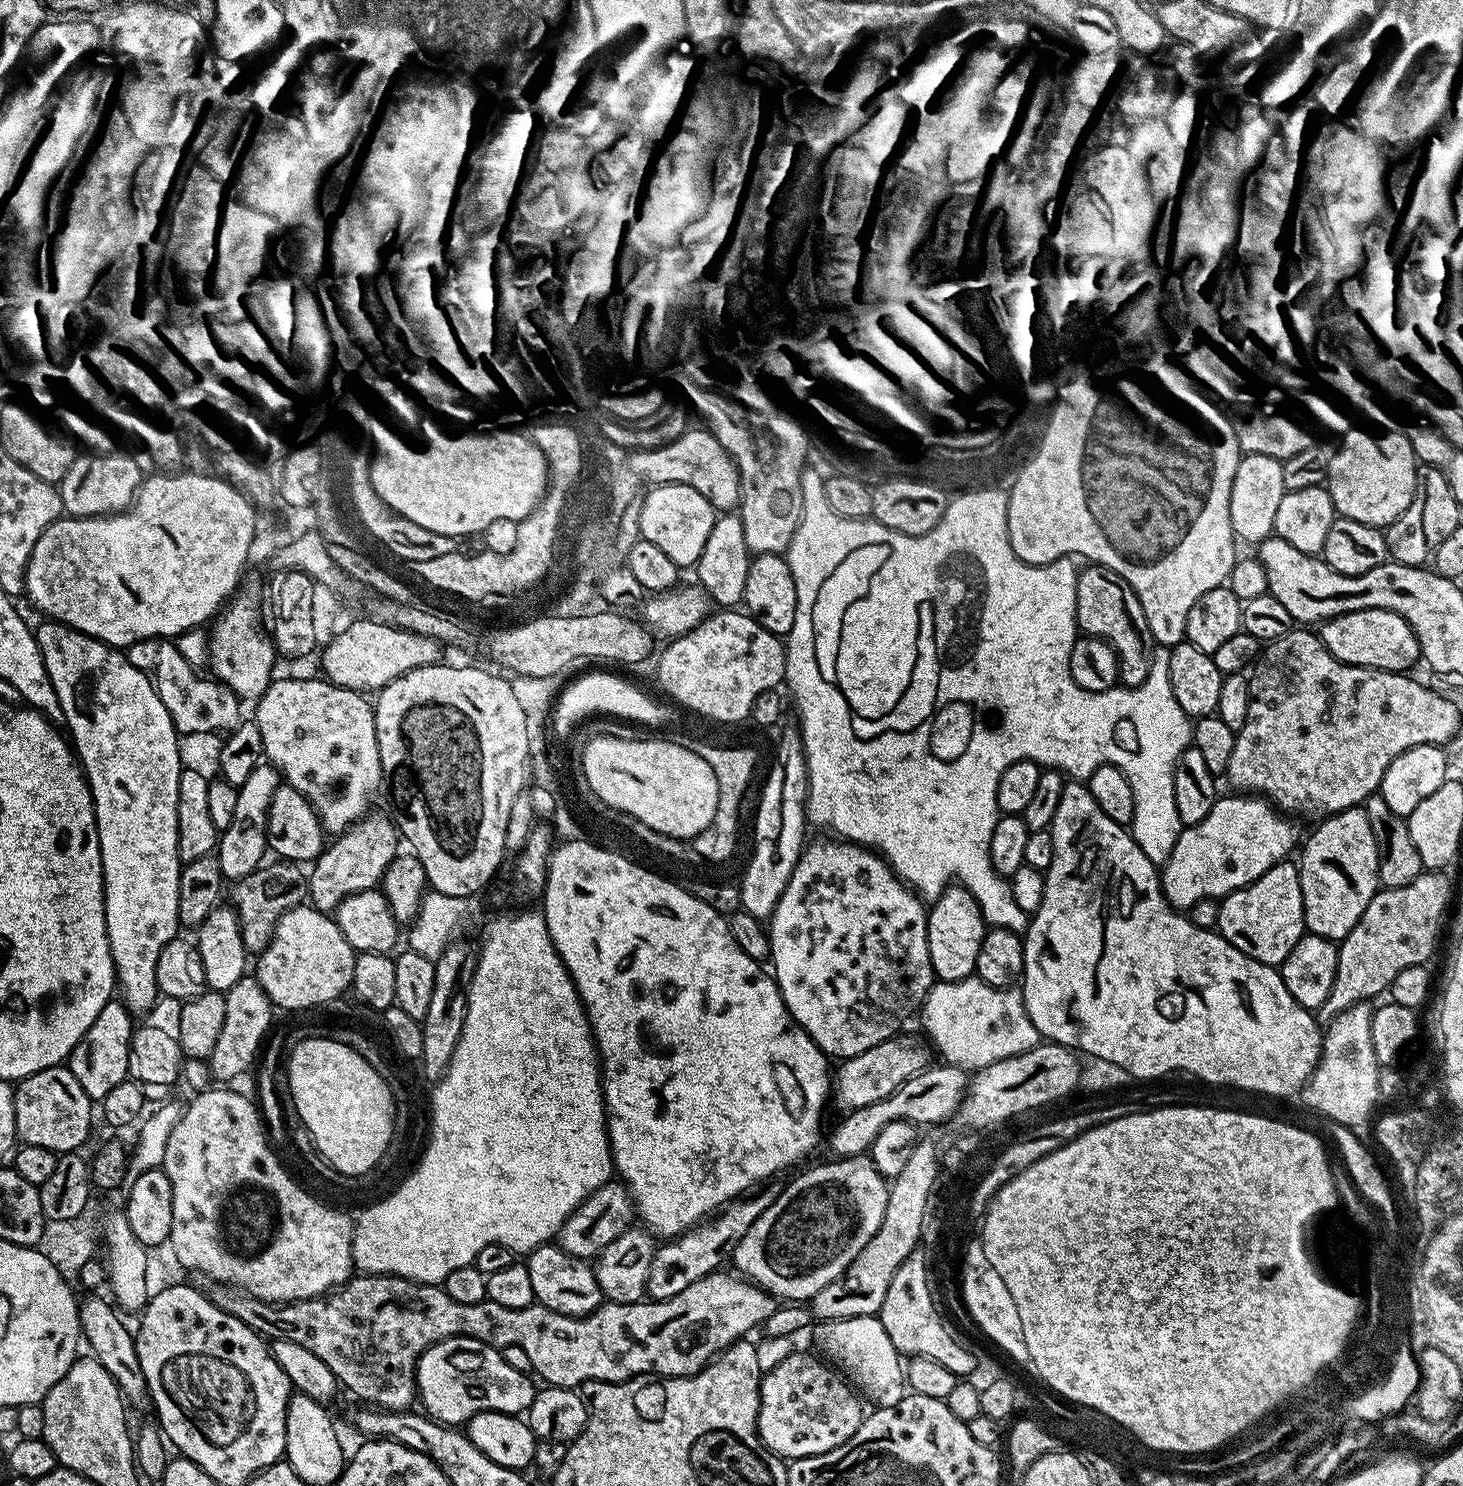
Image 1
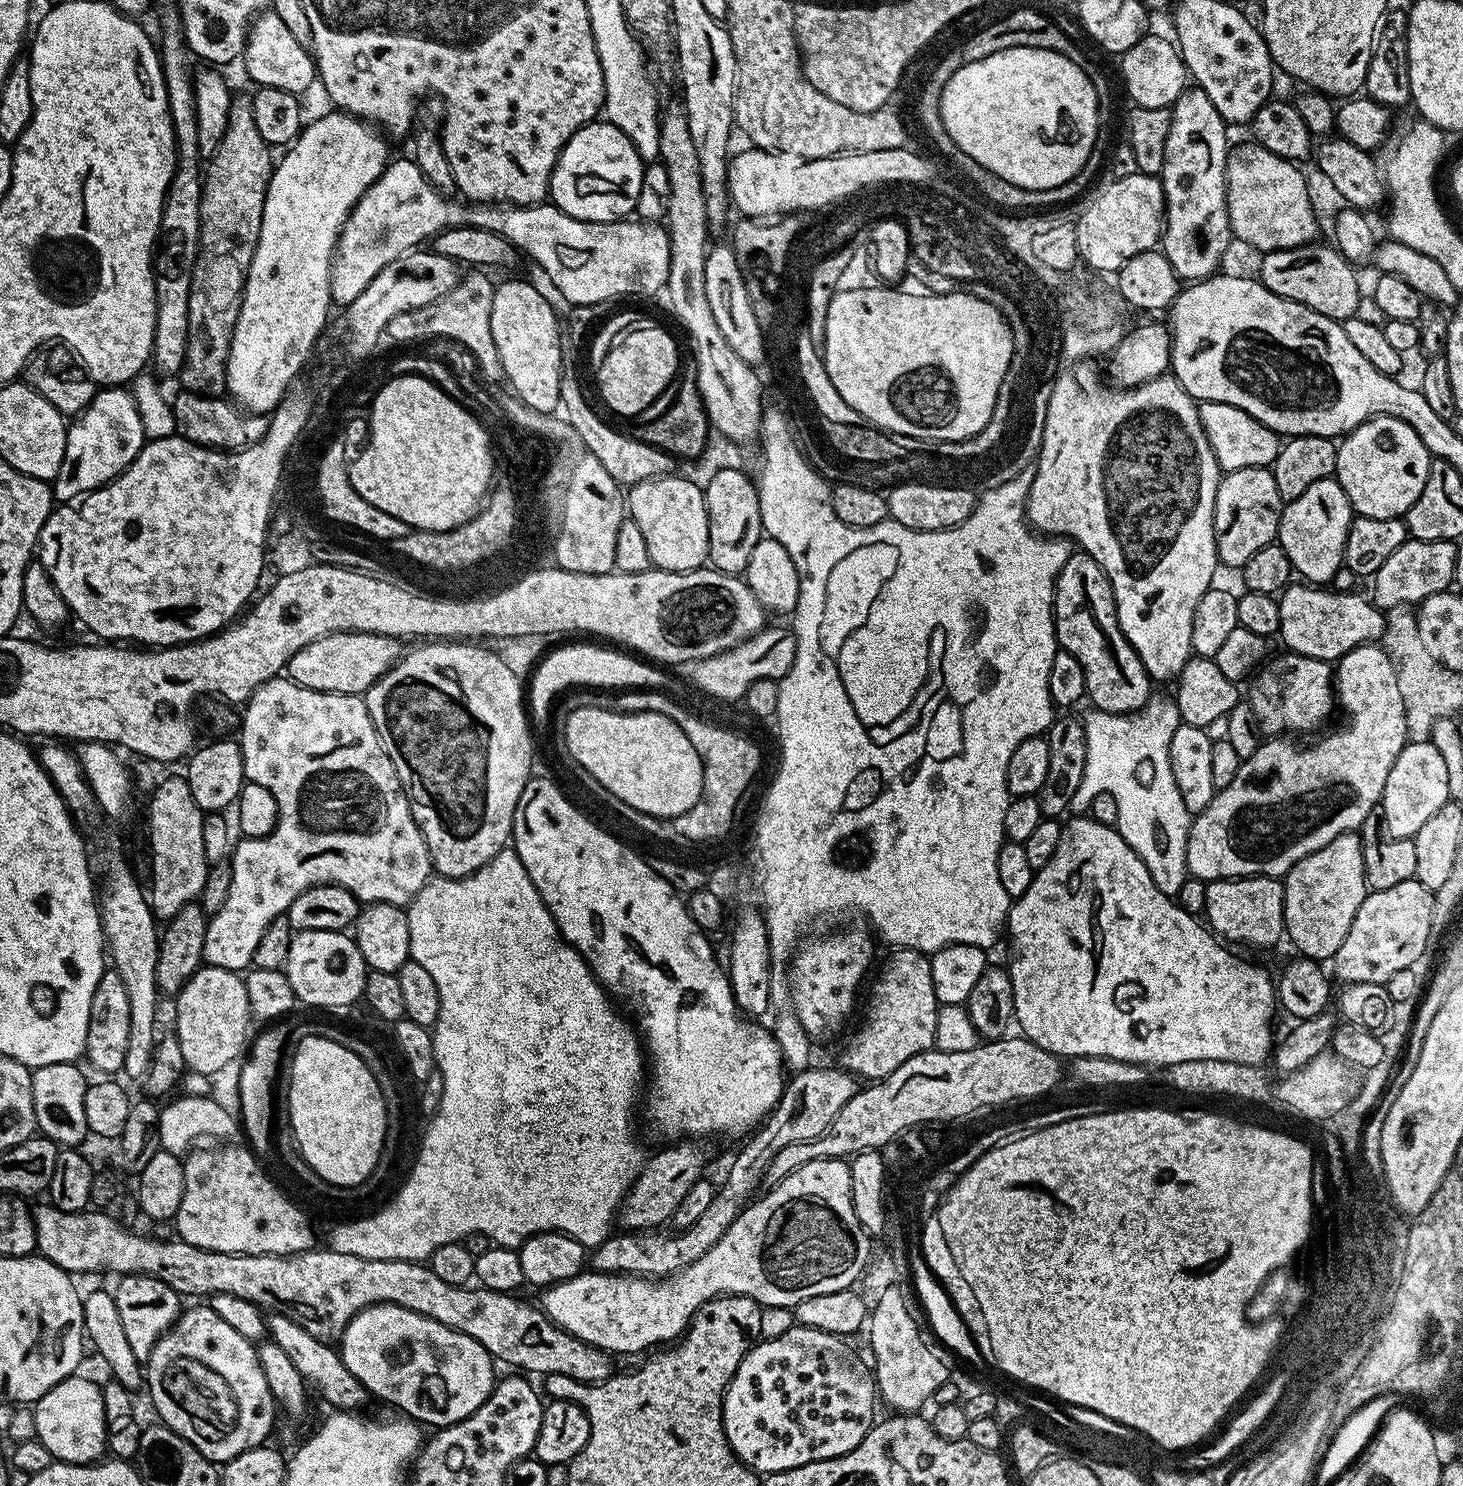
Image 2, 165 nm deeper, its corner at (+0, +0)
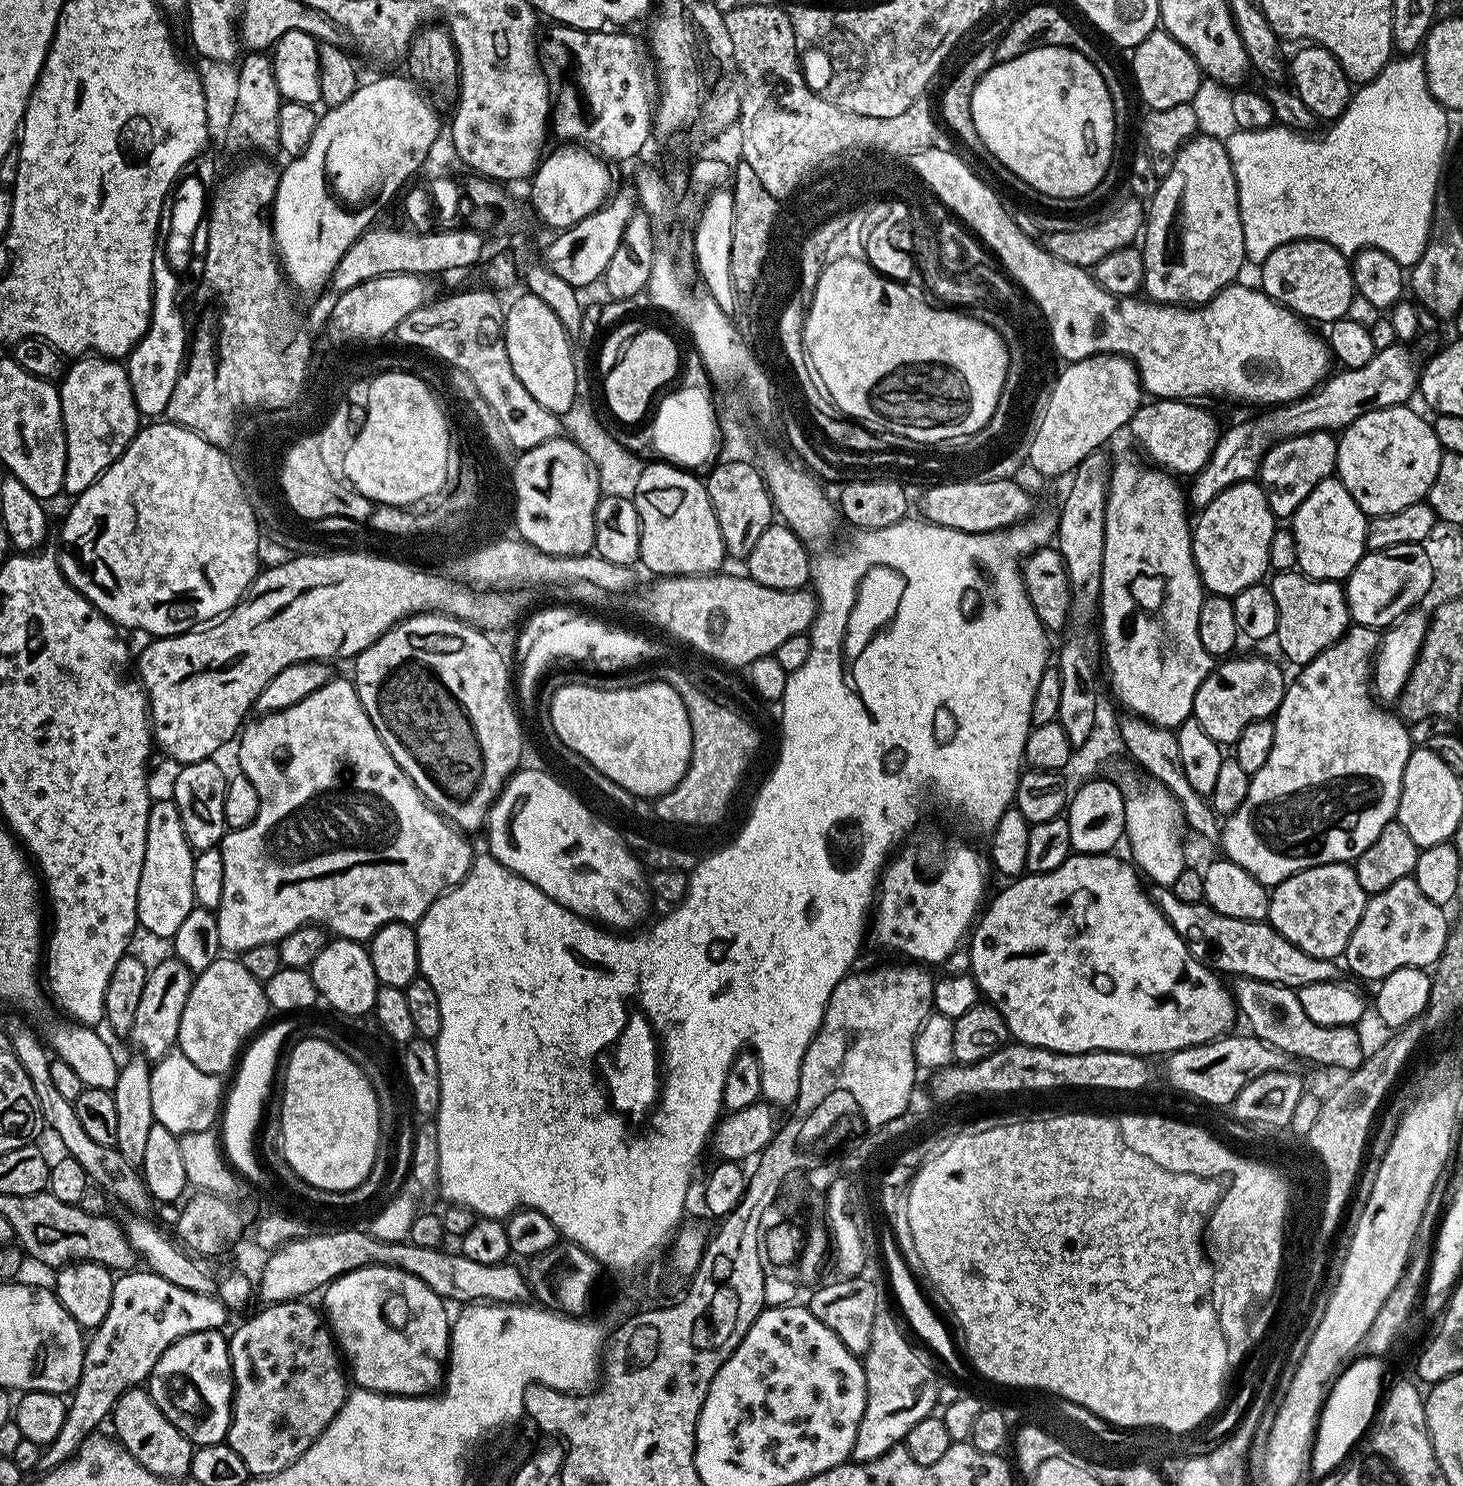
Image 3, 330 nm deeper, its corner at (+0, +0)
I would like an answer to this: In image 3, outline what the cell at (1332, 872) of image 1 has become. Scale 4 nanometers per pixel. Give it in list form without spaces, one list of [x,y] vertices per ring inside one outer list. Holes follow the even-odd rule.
[[[1351,863],[1314,866],[1286,878],[1271,889],[1267,923],[1271,924],[1274,930],[1278,930],[1282,938],[1294,942],[1298,950],[1304,950],[1306,954],[1319,960],[1336,960],[1343,957],[1350,942],[1350,934],[1354,934],[1354,926],[1358,926],[1369,899],[1368,893],[1362,890],[1362,886],[1358,886],[1356,869]]]

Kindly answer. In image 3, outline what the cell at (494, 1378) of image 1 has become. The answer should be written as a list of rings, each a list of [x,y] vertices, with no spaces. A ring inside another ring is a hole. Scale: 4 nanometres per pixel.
[[[375,1264],[342,1274],[338,1279],[333,1280],[327,1288],[323,1289],[323,1296],[325,1308],[323,1308],[323,1311],[326,1313],[326,1323],[332,1329],[332,1335],[335,1336],[343,1359],[350,1369],[351,1379],[359,1387],[369,1388],[372,1392],[384,1392],[388,1396],[431,1396],[445,1383],[445,1361],[447,1361],[450,1351],[450,1316],[448,1320],[448,1312],[444,1309],[447,1308],[446,1301],[438,1294],[434,1294],[434,1290],[430,1290],[430,1286],[426,1286],[426,1282],[422,1282],[422,1278],[414,1278],[414,1274],[406,1274],[406,1270],[401,1268]]]

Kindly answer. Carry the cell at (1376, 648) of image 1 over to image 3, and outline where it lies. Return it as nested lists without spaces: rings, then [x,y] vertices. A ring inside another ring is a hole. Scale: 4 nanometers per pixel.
[[[1299,570],[1276,572],[1270,587],[1278,602],[1278,626],[1274,637],[1284,656],[1295,666],[1309,664],[1318,654],[1334,646],[1350,627],[1344,584],[1335,580],[1311,580]]]

